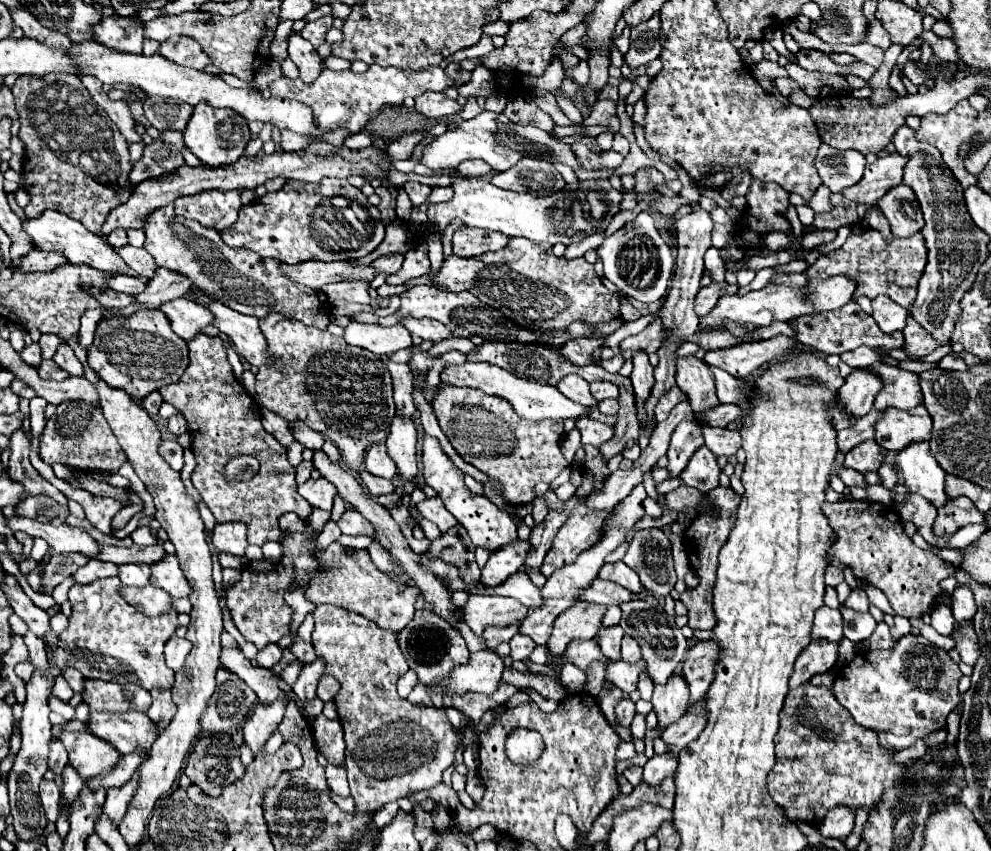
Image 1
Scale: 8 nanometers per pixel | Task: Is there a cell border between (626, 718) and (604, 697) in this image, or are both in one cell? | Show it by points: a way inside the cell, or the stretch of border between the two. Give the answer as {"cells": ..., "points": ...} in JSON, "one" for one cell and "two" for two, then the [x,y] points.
{"cells":"two","points":[[619,725],[619,722],[617,722],[617,718],[615,718],[615,708],[616,703],[619,703],[622,700],[622,697]]}

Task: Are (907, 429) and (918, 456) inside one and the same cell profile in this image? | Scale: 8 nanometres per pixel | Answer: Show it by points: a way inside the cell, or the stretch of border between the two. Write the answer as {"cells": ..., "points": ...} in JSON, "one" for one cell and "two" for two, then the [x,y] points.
{"cells":"two","points":[[896,453],[900,452],[901,450],[904,450],[904,447],[910,446],[912,443],[929,441]]}

